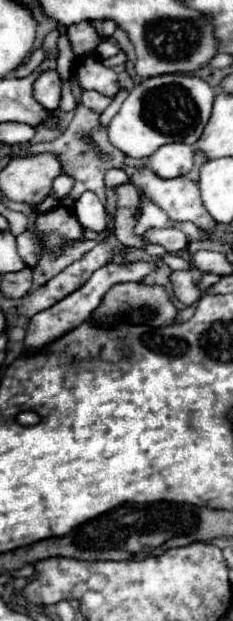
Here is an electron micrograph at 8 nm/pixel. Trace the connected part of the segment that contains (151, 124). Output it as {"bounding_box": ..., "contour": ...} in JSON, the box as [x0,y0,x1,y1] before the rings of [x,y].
{"bounding_box":[109,74,215,158],"contour":[[[163,74],[135,84],[121,110],[109,122],[109,140],[125,156],[149,158],[157,148],[171,142],[195,144],[211,116],[215,90],[191,74]]]}

